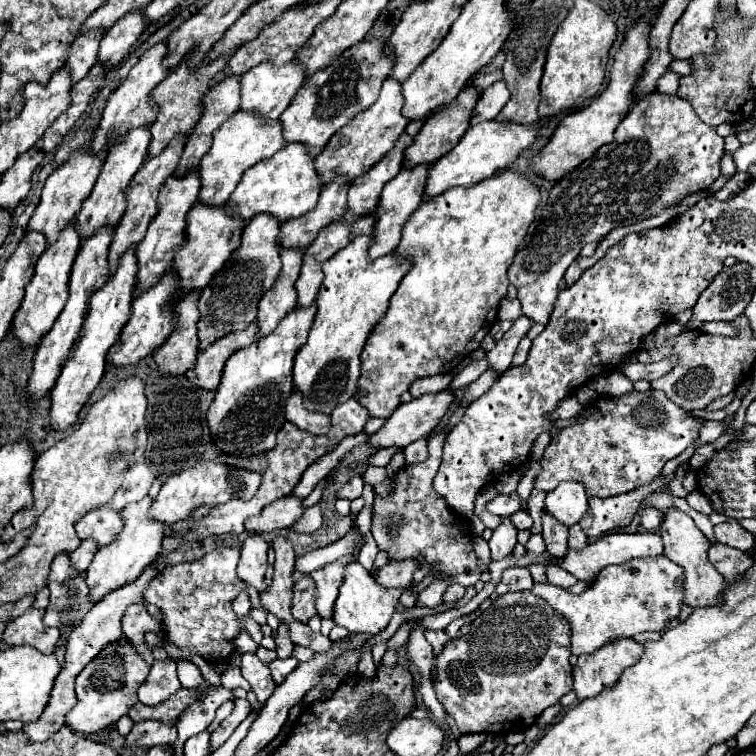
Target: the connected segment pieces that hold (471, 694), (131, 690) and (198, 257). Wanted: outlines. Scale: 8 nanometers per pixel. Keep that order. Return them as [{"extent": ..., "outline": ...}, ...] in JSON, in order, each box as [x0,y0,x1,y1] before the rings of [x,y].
[{"extent":[434,590,570,734],"outline":[[[524,590],[498,596],[498,600],[494,600],[492,606],[472,622],[466,636],[450,640],[436,656],[434,692],[448,716],[454,718],[460,734],[526,732],[544,708],[556,704],[566,692],[570,692],[570,632],[570,624],[562,614],[546,604],[546,600]]]},{"extent":[66,638,150,734],"outline":[[[126,638],[124,644],[120,640],[110,642],[76,678],[78,704],[66,714],[68,726],[82,734],[92,734],[102,732],[106,726],[116,724],[120,716],[128,714],[128,710],[138,702],[136,692],[148,674],[150,664],[142,660],[142,654],[136,650],[132,640]]]},{"extent":[174,202,248,296],"outline":[[[196,202],[188,212],[188,226],[186,226],[186,242],[174,256],[174,268],[178,268],[178,274],[182,276],[182,292],[180,296],[188,294],[194,288],[204,288],[212,276],[224,266],[224,262],[230,258],[234,248],[238,248],[242,230],[248,224],[248,220],[242,220],[240,216],[230,216],[226,206],[210,206],[204,202]]]}]

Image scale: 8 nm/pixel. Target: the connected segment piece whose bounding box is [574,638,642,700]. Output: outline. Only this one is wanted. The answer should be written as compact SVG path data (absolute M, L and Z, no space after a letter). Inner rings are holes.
M616 640L614 644L606 644L606 648L600 648L598 652L590 656L580 656L578 664L574 666L574 692L578 700L586 700L590 696L598 696L602 690L612 688L618 684L620 676L624 674L626 668L634 666L636 660L640 658L642 644L630 640Z

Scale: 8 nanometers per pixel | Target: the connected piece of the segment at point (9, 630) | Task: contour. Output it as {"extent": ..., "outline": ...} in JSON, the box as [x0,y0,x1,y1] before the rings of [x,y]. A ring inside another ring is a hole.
{"extent":[4,608,60,654],"outline":[[[28,608],[22,616],[8,622],[4,630],[4,642],[10,646],[28,644],[40,650],[42,654],[52,654],[60,640],[60,630],[44,626],[42,616],[44,616],[44,610]]]}

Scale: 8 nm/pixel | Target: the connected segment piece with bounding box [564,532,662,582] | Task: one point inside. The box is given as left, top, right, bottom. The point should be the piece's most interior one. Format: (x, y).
(616, 548)

